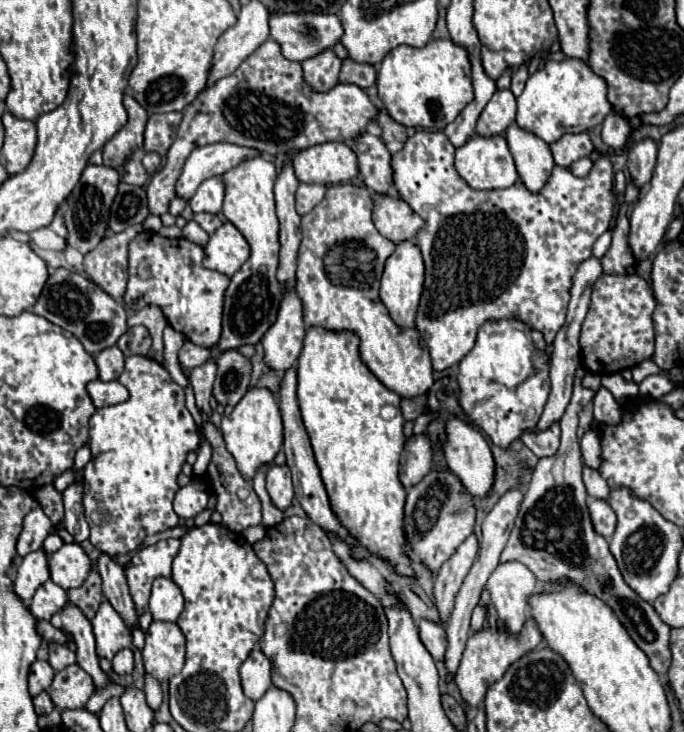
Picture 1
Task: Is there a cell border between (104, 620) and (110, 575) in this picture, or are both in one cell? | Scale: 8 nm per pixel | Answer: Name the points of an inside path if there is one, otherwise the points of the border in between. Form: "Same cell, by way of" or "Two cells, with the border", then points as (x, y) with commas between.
Two cells, with the border (105, 599), (111, 602), (111, 605), (119, 612), (119, 615), (121, 615), (121, 617), (125, 620), (125, 623), (132, 629), (132, 648)

